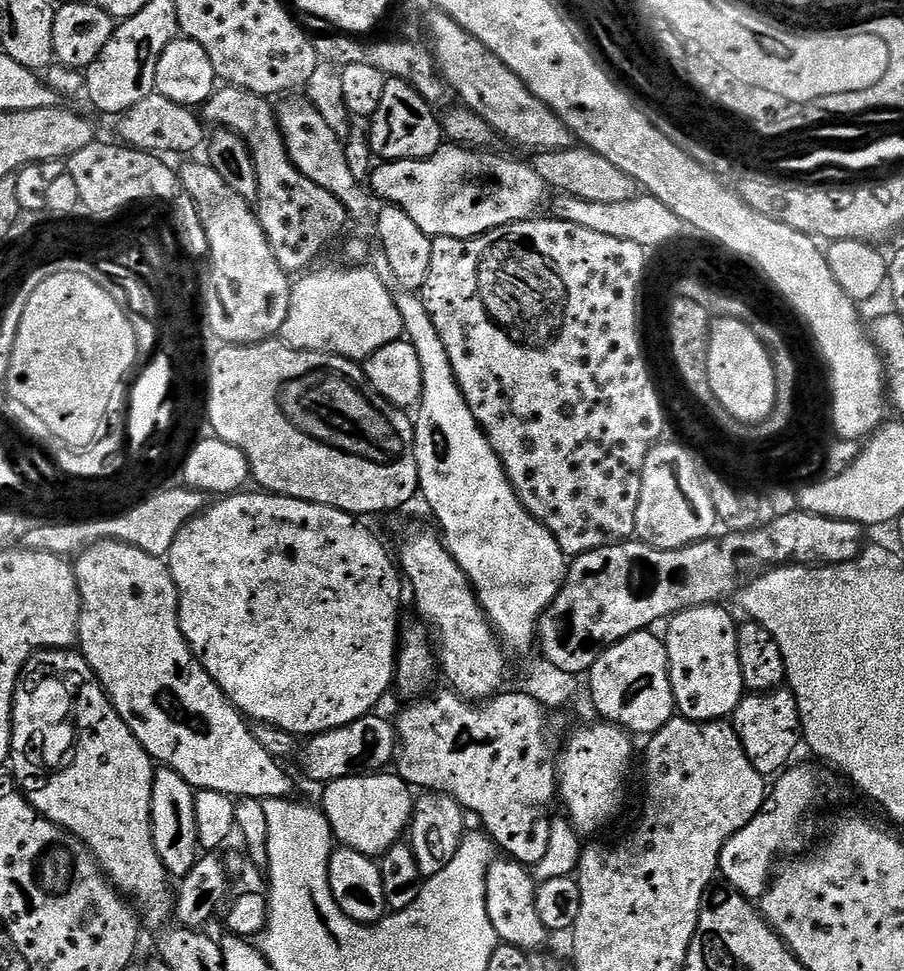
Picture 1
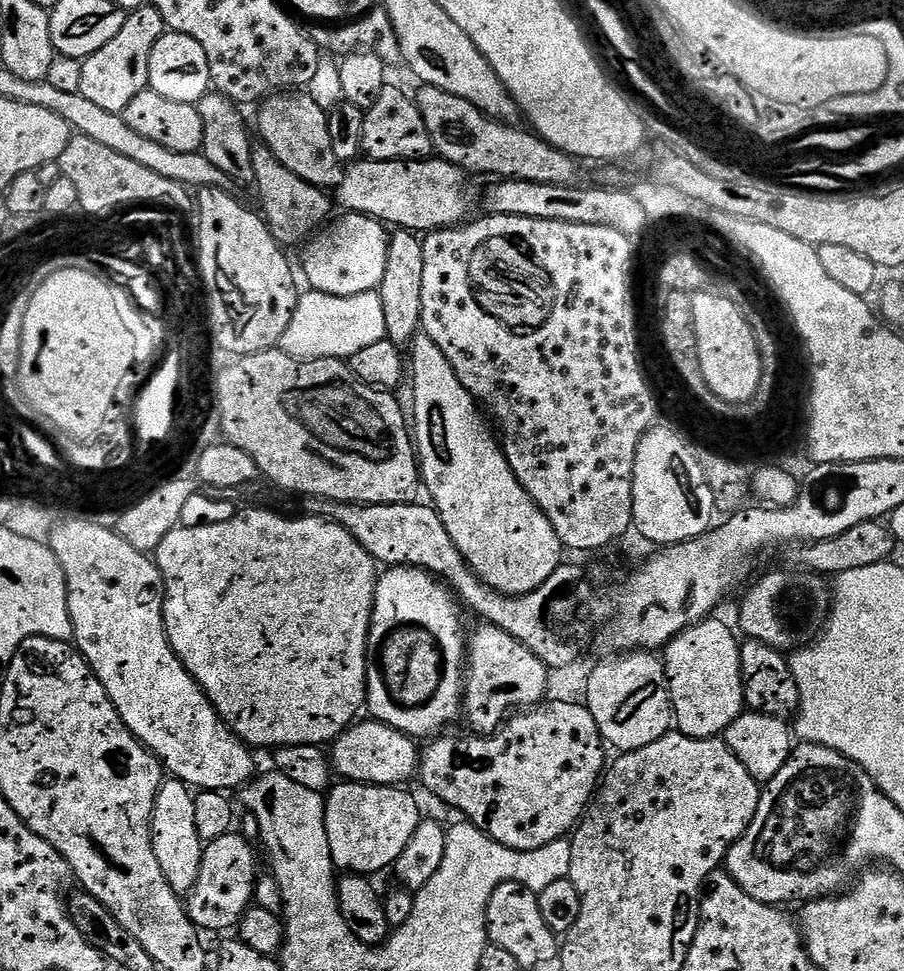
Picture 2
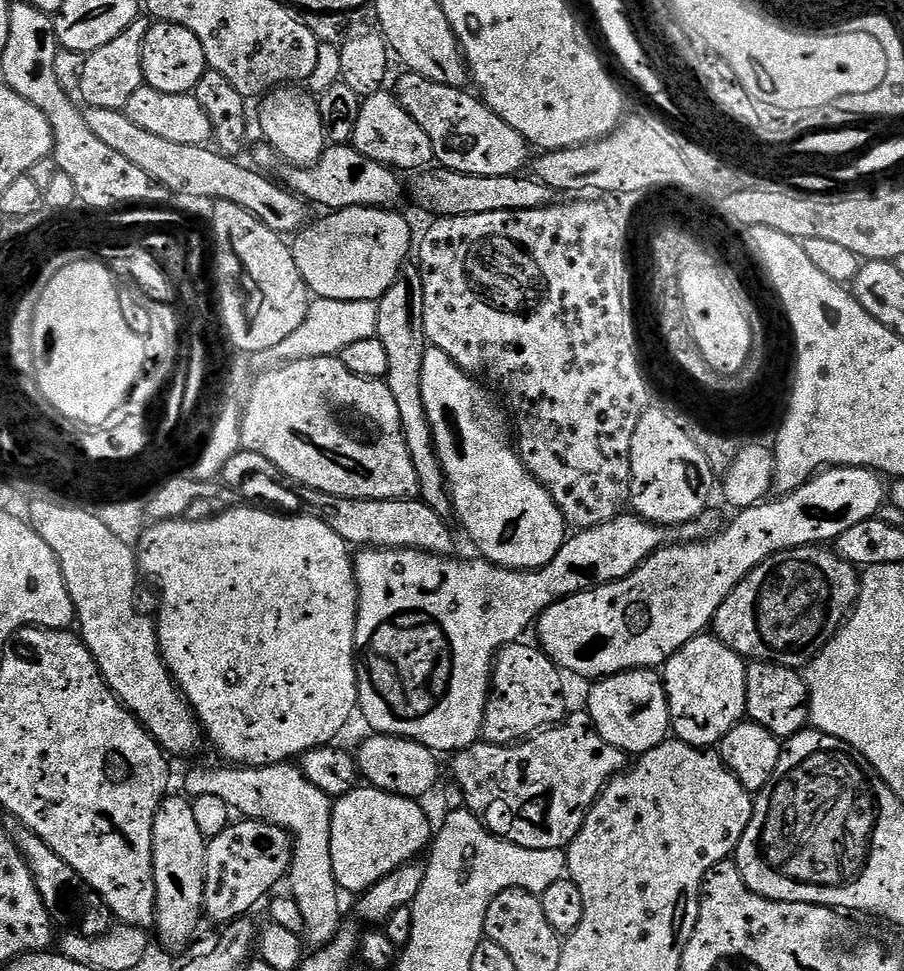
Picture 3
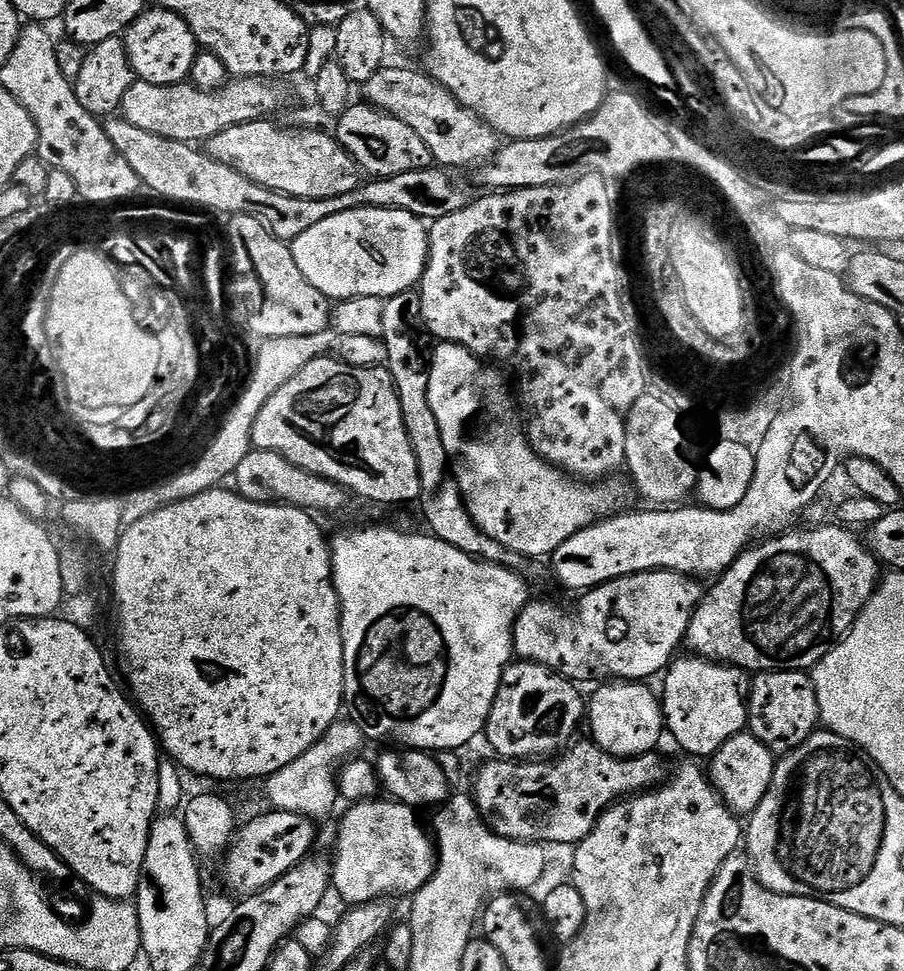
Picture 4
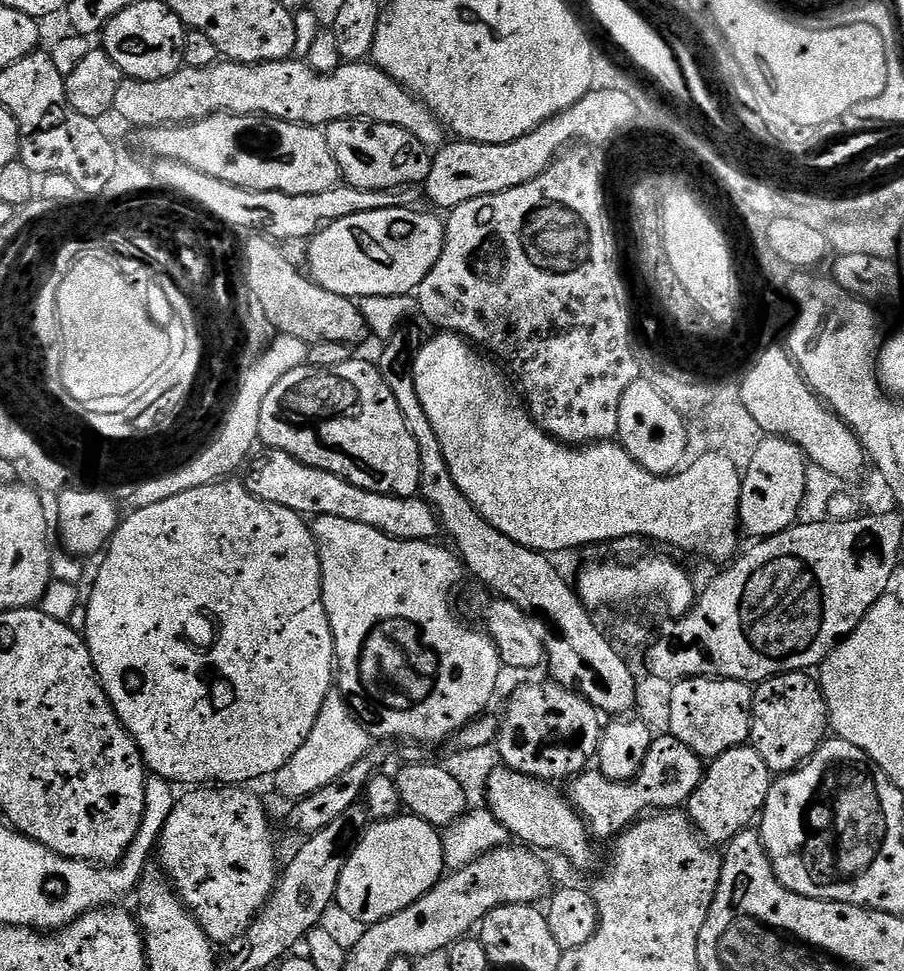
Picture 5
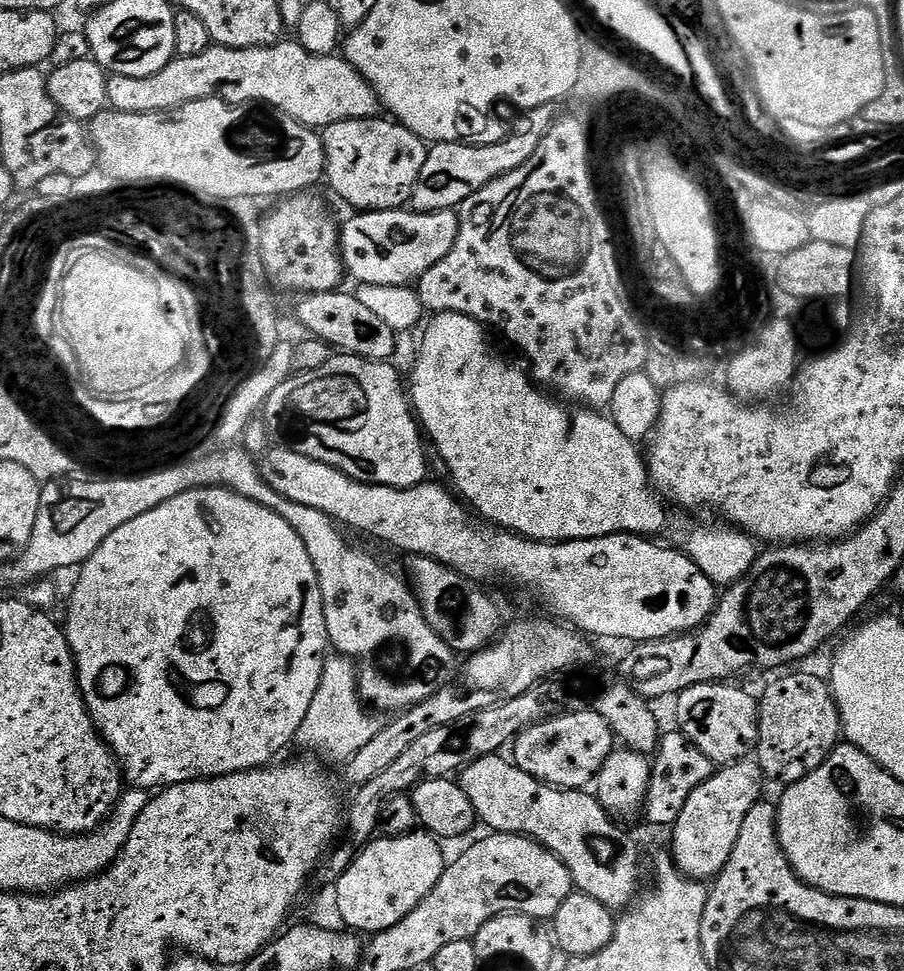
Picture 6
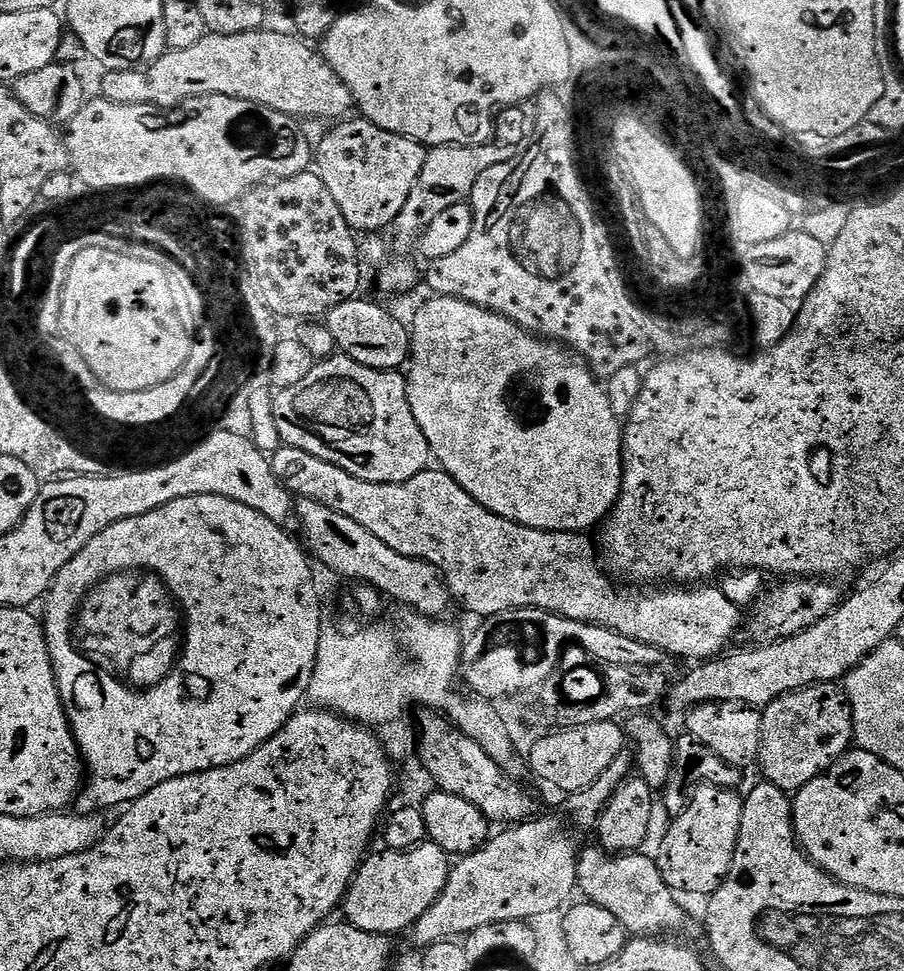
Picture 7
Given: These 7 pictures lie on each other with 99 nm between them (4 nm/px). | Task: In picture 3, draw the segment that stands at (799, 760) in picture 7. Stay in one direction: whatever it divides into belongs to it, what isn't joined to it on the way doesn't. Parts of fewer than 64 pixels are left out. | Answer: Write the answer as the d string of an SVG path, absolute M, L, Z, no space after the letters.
M753 660L747 665L748 677L746 678L746 716L751 723L770 730L770 734L787 738L805 731L809 727L808 714L808 682L797 669L787 668L781 664L772 664L768 660Z

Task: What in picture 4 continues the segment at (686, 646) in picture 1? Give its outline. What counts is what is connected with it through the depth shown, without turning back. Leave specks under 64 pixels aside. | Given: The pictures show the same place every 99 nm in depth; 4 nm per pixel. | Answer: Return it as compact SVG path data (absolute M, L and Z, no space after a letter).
M684 654L668 665L663 680L664 723L670 736L672 732L673 738L692 755L689 757L710 758L730 738L747 729L750 680L744 669Z

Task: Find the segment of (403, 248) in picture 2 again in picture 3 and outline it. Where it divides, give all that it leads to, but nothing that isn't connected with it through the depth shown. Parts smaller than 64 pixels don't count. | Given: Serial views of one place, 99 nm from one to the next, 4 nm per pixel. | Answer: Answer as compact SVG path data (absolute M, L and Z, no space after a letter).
M408 262L400 269L393 285L386 290L376 304L378 326L376 339L386 346L386 359L390 366L386 383L394 402L398 402L398 418L402 418L402 434L406 438L406 450L410 450L410 462L414 462L414 474L418 474L419 499L425 500L437 514L445 518L453 515L448 491L448 479L436 454L432 427L422 402L422 362L426 351L424 323L422 322L422 274L415 263Z

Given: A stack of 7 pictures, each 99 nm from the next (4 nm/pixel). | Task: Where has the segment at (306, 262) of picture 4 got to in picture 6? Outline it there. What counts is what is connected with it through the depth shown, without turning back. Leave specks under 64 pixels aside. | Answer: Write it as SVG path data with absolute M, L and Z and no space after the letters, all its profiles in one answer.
M396 209L394 211L366 212L353 215L347 223L344 222L341 227L340 245L343 254L345 271L352 277L357 279L356 282L368 285L411 285L419 281L420 276L426 272L431 266L436 265L453 249L454 242L457 241L458 226L460 225L460 215L455 209L444 209L436 212L419 213L415 210Z

